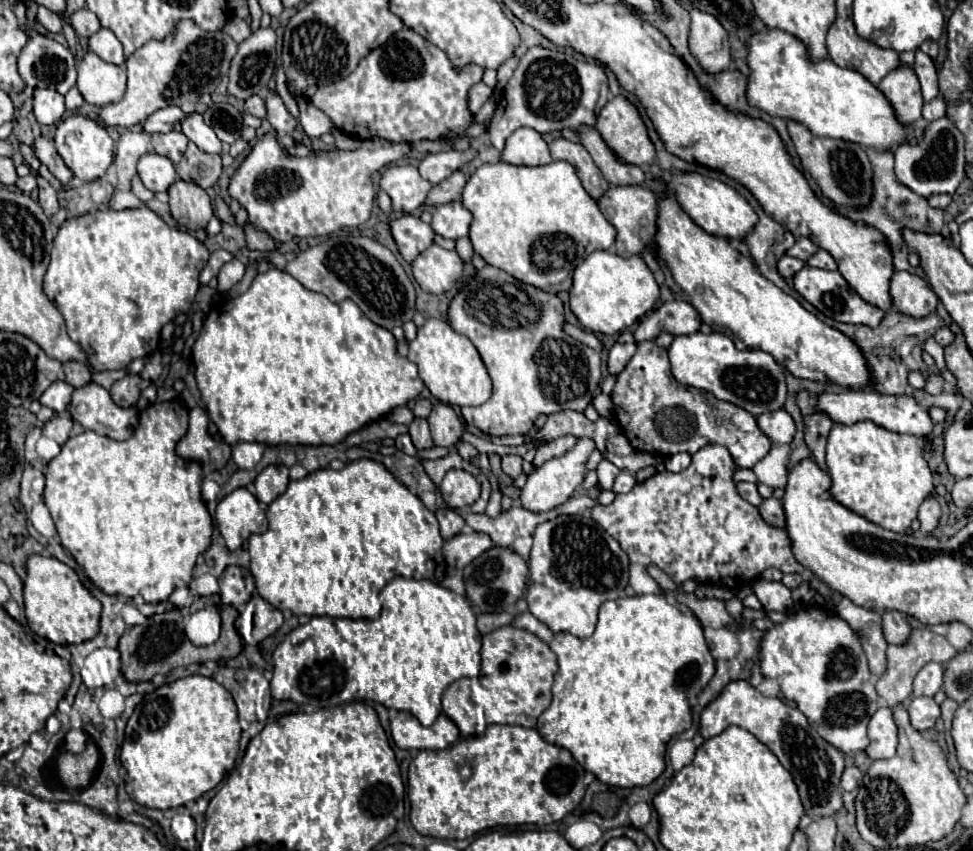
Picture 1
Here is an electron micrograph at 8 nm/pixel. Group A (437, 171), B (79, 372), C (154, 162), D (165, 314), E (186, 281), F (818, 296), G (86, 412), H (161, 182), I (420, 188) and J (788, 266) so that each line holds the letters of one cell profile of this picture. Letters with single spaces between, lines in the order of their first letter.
A
B
C H
D E
F
G
I
J

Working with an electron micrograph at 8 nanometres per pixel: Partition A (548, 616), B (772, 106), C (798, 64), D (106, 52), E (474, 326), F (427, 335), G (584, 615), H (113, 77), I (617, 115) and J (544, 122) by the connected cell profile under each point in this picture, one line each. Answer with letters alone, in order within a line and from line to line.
A G
B C
D
E
F
H
I
J

